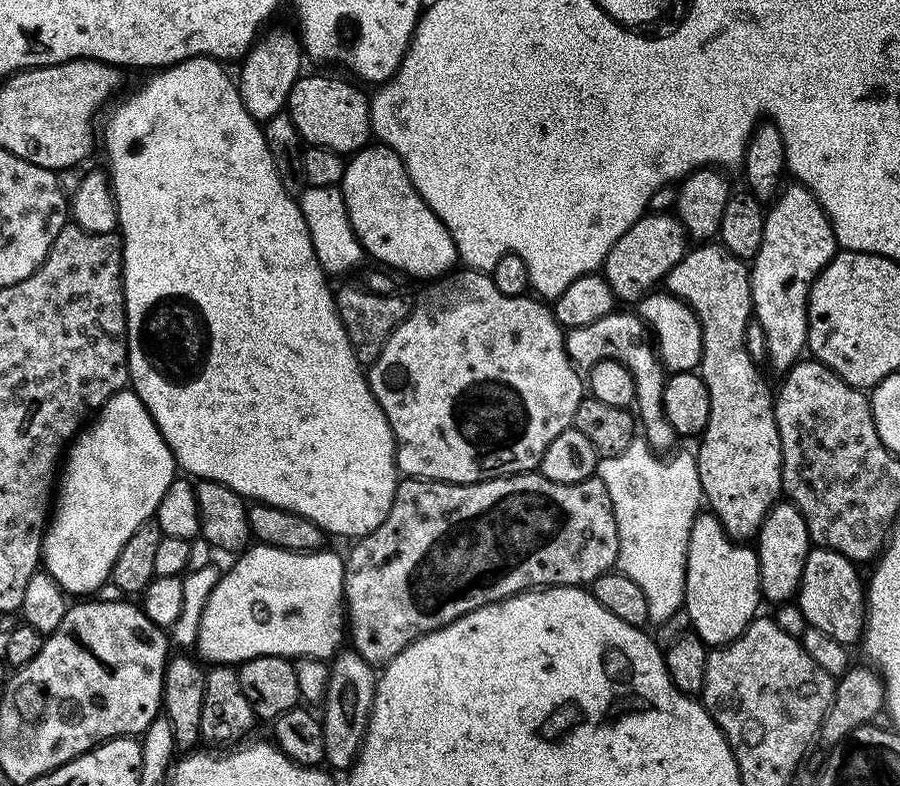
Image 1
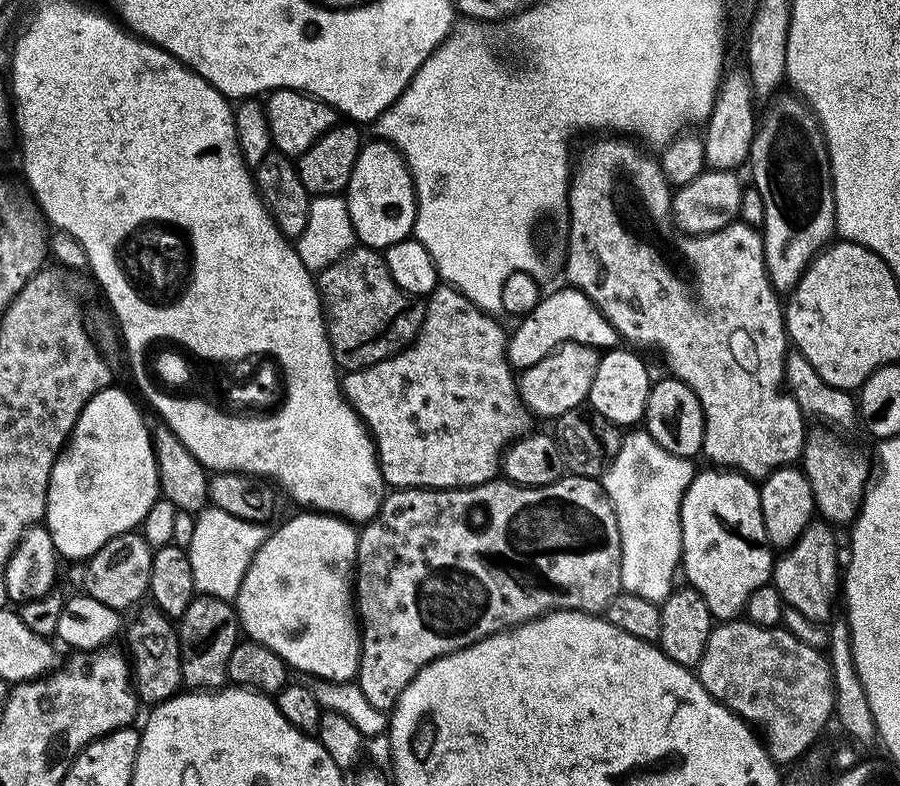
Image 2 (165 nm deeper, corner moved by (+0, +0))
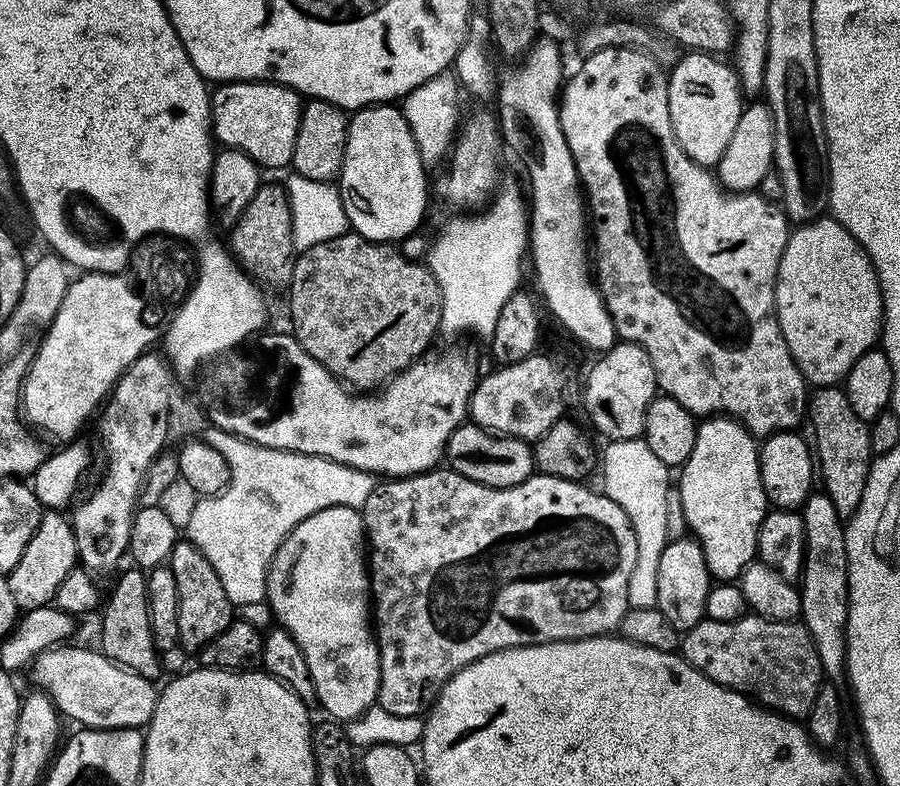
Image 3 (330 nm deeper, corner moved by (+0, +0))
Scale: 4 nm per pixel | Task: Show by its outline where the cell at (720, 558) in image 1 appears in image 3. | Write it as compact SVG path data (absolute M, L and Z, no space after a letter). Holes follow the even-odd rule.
M731 416L701 419L696 425L694 450L679 472L687 531L702 546L713 577L720 582L735 581L757 559L760 527L770 511L760 477L757 437Z

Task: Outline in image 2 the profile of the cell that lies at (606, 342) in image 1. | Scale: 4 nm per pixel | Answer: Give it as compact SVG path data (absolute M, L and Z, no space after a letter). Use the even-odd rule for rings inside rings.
M563 343L532 368L525 368L518 376L518 395L531 413L555 418L581 407L588 399L601 353L590 345Z

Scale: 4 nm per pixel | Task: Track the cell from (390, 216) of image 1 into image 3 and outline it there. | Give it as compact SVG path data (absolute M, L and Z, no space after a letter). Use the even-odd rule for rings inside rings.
M395 103L373 104L371 108L357 108L348 121L348 133L344 139L344 157L340 163L338 187L342 206L346 210L351 231L368 240L400 242L413 235L424 220L430 196L430 176L424 173L426 162L420 157L414 134L406 122L403 111Z

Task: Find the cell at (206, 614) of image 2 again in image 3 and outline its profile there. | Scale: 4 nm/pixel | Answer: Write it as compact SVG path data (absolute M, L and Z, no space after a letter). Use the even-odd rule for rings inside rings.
M187 538L177 539L172 548L170 567L178 585L178 634L180 646L185 650L199 650L211 642L222 630L232 625L234 607L227 597L225 587L218 578L206 555Z

